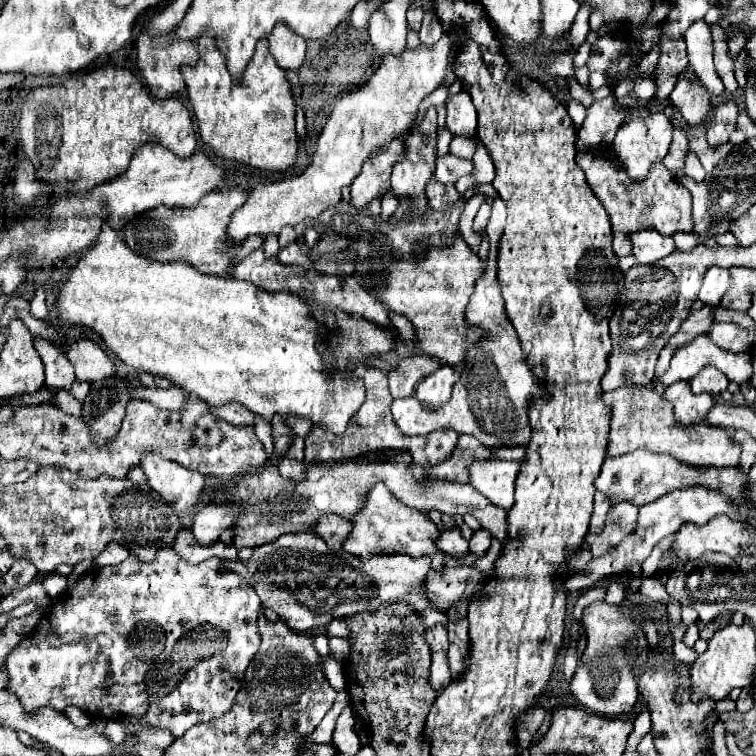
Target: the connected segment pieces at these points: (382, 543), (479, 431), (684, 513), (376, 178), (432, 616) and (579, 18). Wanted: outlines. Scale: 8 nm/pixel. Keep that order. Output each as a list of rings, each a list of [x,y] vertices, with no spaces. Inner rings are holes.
[[[377,482],[365,492],[363,498],[363,508],[355,512],[349,522],[353,524],[349,538],[343,542],[343,550],[355,556],[373,556],[373,554],[411,554],[411,556],[431,556],[433,568],[441,570],[443,568],[443,552],[437,550],[433,540],[439,536],[437,526],[423,516],[421,512],[405,506],[401,500],[397,500],[391,490],[383,484]]]
[[[501,198],[493,200],[493,212],[487,224],[489,236],[489,256],[481,278],[475,282],[473,294],[465,310],[465,322],[471,330],[481,330],[481,340],[477,340],[465,354],[465,368],[459,382],[453,386],[453,394],[447,404],[439,408],[425,408],[417,398],[409,396],[395,400],[391,410],[395,424],[403,434],[423,436],[439,428],[453,428],[457,434],[471,434],[483,446],[525,446],[529,442],[527,406],[531,398],[549,398],[549,390],[541,380],[537,380],[531,368],[525,364],[523,350],[519,346],[517,334],[507,318],[503,298],[497,296],[497,248],[505,228],[507,208]]]
[[[687,486],[687,488],[681,488],[681,490],[673,490],[661,498],[657,498],[655,502],[651,504],[645,504],[639,508],[639,520],[637,520],[637,536],[645,536],[647,538],[647,556],[651,554],[653,546],[665,538],[667,534],[673,534],[677,532],[685,522],[695,522],[695,524],[707,524],[713,516],[719,516],[719,514],[727,514],[729,518],[733,520],[739,520],[743,522],[743,516],[741,512],[737,512],[739,508],[721,492],[721,490],[715,490],[715,488],[705,488],[705,486]]]
[[[393,138],[393,142],[387,144],[387,148],[377,148],[369,160],[365,162],[365,168],[357,176],[357,180],[351,184],[351,204],[357,208],[367,206],[373,198],[381,198],[385,192],[391,190],[389,184],[389,168],[393,164],[393,156],[401,152],[399,138]]]
[[[427,608],[427,610],[416,610],[417,614],[425,620],[425,625],[431,628],[437,624],[447,625],[448,616],[446,613],[439,612],[434,608]]]
[[[587,2],[579,4],[579,12],[577,12],[573,26],[571,26],[571,32],[569,32],[569,40],[571,40],[573,48],[579,48],[579,44],[585,40],[585,36],[589,32],[589,14],[591,14],[589,4]]]

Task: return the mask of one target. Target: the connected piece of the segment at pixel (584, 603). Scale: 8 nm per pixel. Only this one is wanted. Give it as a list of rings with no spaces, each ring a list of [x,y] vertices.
[[[603,583],[596,585],[584,592],[582,592],[576,601],[576,604],[573,609],[573,616],[575,620],[580,621],[583,610],[592,602],[598,599],[604,599],[608,584]]]

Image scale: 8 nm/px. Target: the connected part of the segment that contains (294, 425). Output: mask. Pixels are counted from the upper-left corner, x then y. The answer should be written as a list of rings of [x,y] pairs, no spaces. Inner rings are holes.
[[[287,416],[284,422],[293,430],[293,432],[302,438],[306,439],[311,432],[312,422],[305,418],[296,416]]]

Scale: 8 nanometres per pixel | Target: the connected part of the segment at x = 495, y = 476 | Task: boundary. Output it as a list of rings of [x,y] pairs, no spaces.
[[[473,460],[469,466],[469,484],[491,504],[503,510],[513,506],[513,484],[519,462],[509,460]]]

